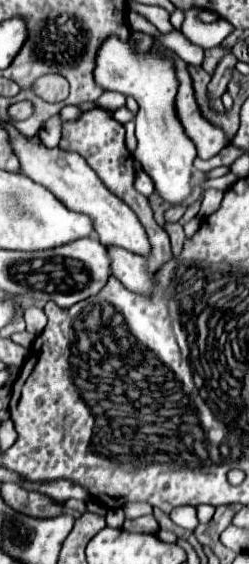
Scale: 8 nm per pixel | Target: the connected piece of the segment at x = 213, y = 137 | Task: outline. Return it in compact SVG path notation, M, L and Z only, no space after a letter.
M174 56L174 60L176 60L176 68L178 68L178 80L180 80L180 88L178 88L178 96L176 96L178 118L188 134L188 138L194 142L198 156L202 160L208 160L208 158L216 156L228 144L228 140L220 128L212 126L208 120L204 120L200 116L186 64L178 56Z

